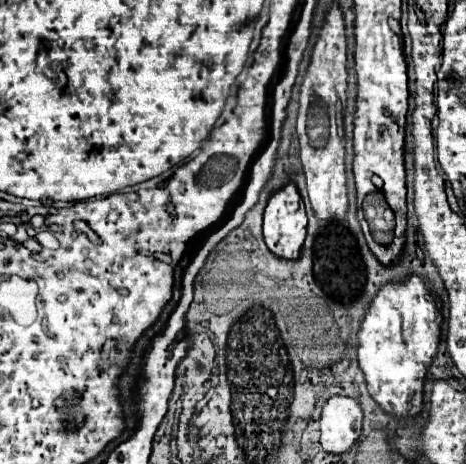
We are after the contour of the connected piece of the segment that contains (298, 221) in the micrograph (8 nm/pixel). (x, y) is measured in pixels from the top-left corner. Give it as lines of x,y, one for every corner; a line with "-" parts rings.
293,181
273,191
263,213
263,237
267,247
283,259
297,259
305,241
307,215

